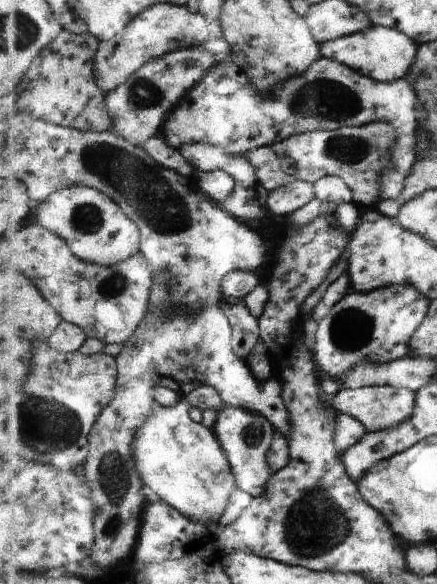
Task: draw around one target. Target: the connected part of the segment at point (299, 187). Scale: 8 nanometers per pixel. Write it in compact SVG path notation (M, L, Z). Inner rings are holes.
M288 179L277 190L271 192L269 199L272 214L290 217L317 198L316 186L309 181Z

